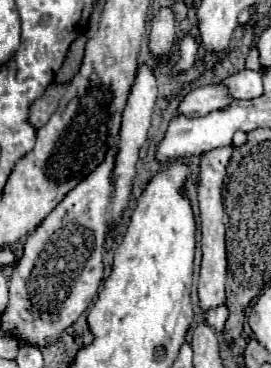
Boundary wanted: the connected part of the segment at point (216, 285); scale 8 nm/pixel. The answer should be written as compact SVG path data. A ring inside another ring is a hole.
M232 146L216 148L200 158L200 172L198 172L198 206L200 206L200 224L202 224L202 266L200 266L200 280L198 280L198 298L202 310L220 306L226 302L224 286L226 286L226 244L224 244L224 206L222 206L222 182L226 176L226 164L232 156Z

